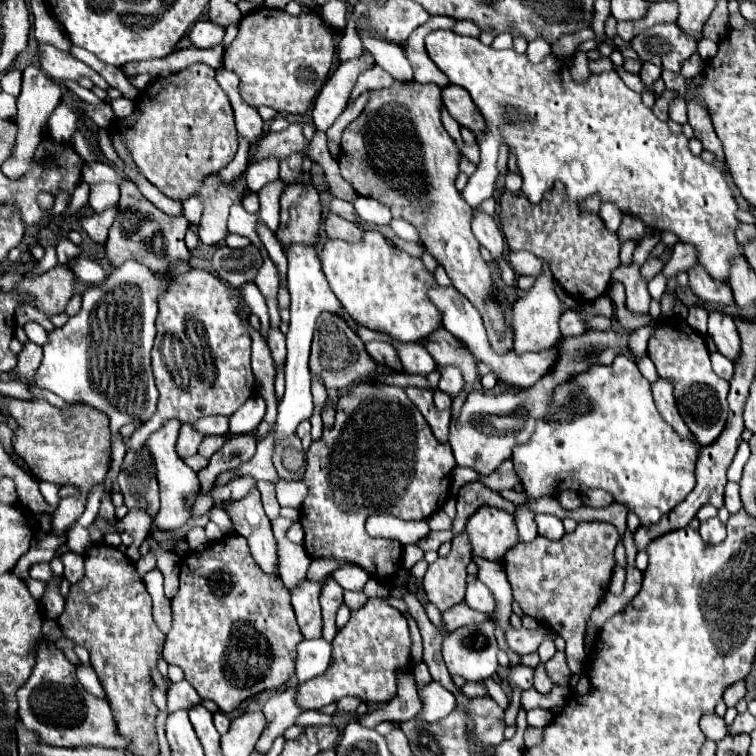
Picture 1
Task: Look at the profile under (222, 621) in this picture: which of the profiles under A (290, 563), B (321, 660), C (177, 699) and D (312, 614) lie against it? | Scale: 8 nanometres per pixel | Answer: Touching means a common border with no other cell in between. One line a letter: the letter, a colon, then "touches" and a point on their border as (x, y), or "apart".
A: touches (282, 582)
B: touches (295, 656)
C: touches (193, 687)
D: touches (295, 614)

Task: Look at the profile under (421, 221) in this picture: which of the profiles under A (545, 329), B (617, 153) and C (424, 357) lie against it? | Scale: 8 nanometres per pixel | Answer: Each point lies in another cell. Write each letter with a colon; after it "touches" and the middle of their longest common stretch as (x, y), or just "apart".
A: touches (512, 326)
B: touches (465, 200)
C: apart

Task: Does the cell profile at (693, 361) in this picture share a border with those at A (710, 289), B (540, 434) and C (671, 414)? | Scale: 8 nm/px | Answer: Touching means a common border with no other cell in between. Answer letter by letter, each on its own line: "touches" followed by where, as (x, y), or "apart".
A: apart
B: touches (697, 440)
C: touches (676, 404)

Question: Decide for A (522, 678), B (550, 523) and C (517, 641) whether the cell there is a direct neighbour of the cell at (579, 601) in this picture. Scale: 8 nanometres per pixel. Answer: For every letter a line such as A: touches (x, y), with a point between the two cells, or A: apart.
A: apart
B: touches (550, 539)
C: touches (551, 627)

